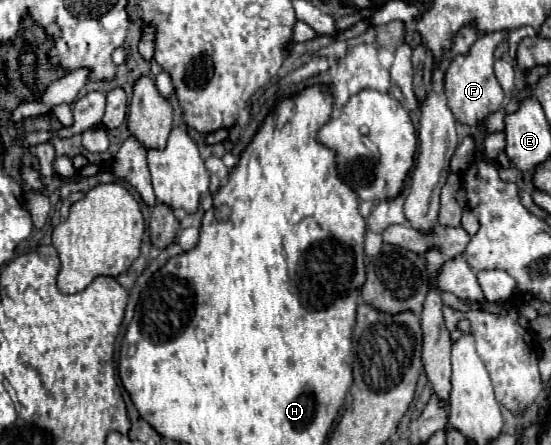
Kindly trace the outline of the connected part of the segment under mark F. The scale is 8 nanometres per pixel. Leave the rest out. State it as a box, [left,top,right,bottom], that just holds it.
[444,31,508,127]

